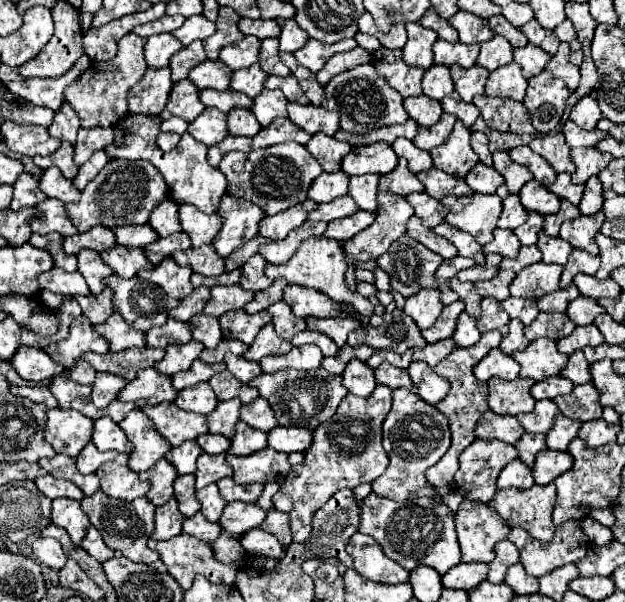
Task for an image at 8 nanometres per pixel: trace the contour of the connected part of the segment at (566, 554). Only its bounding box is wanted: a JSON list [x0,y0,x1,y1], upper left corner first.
[508,520,588,578]

